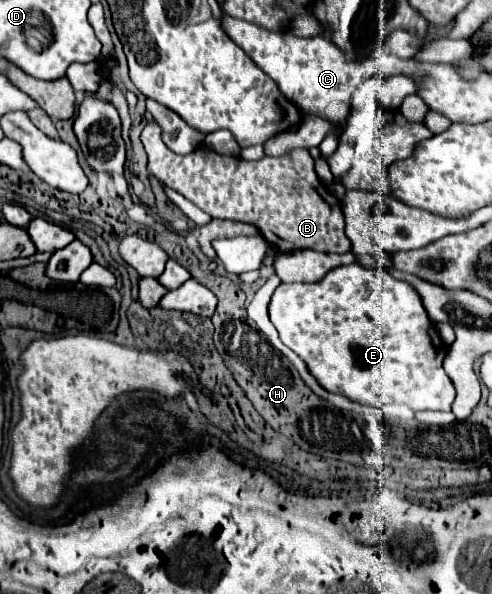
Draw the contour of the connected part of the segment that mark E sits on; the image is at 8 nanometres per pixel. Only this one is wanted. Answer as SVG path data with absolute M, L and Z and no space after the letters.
M352 263L352 265L344 265L344 267L336 267L332 271L328 271L328 275L324 275L324 279L316 281L316 283L292 283L292 285L280 285L270 301L270 319L274 323L274 327L280 333L280 341L290 347L308 367L308 371L312 373L312 377L330 393L338 393L348 397L350 401L356 401L360 405L376 405L376 401L380 405L388 405L388 403L402 403L408 405L412 411L450 411L452 401L454 401L454 385L450 381L450 377L444 373L442 369L442 361L446 355L446 345L440 339L434 323L428 319L422 301L418 297L418 293L404 281L396 281L390 273L386 273L382 267L362 267L360 263Z

